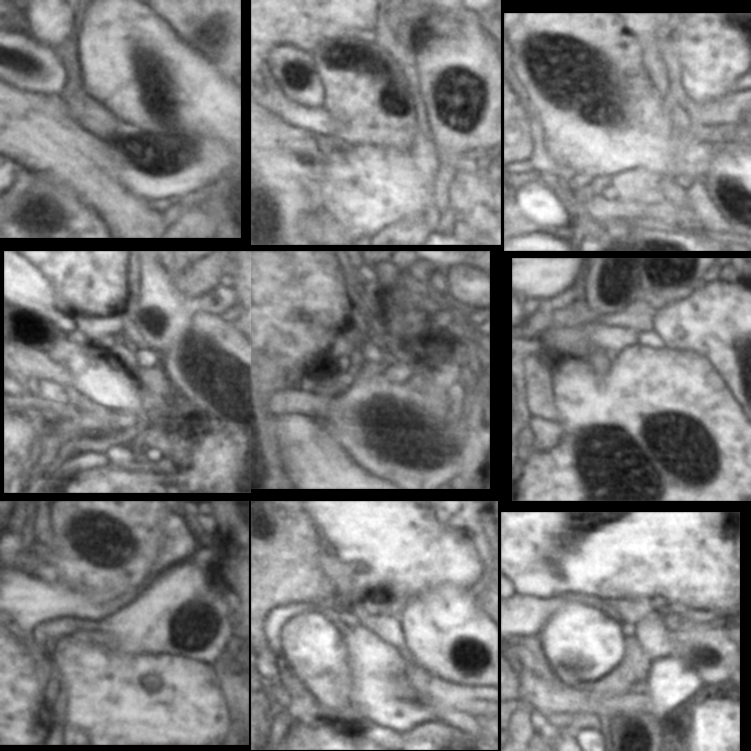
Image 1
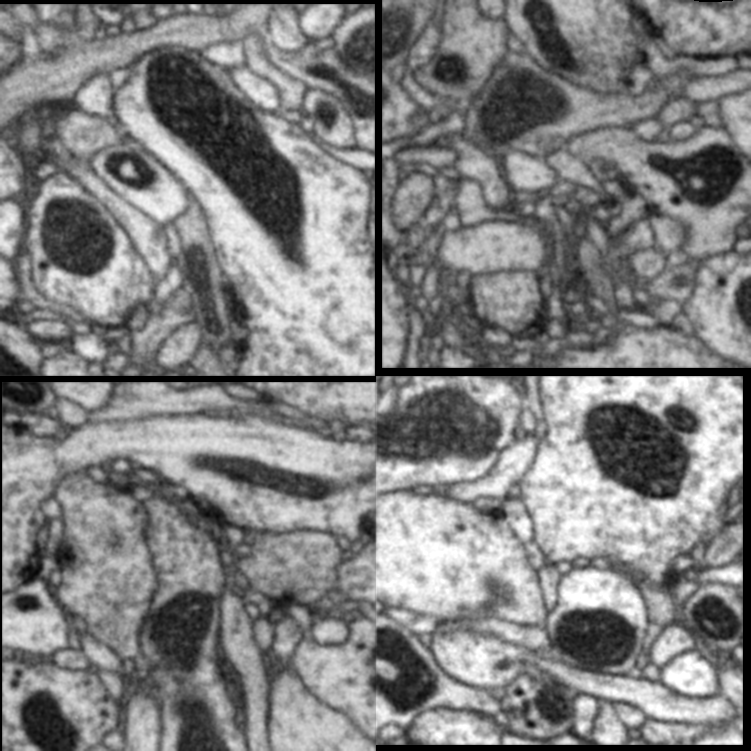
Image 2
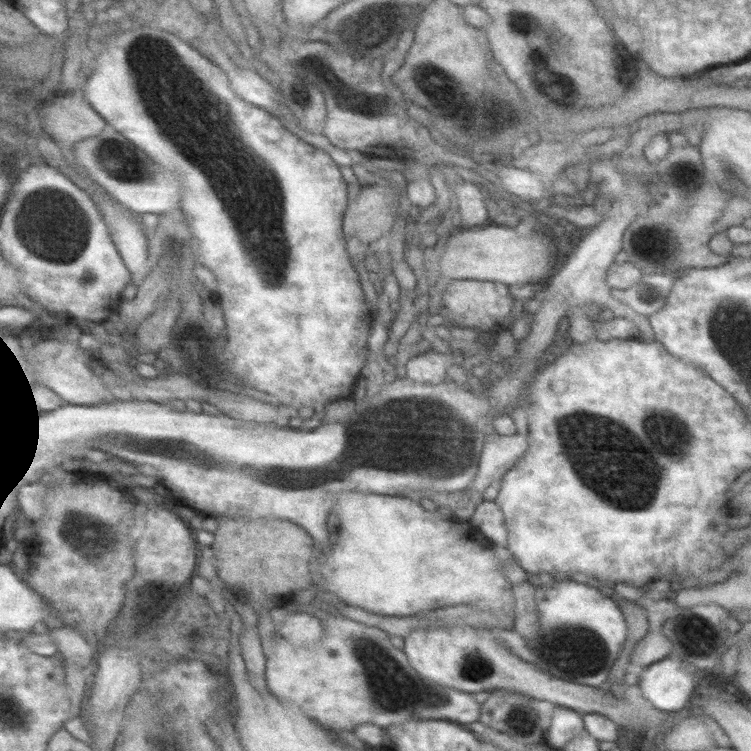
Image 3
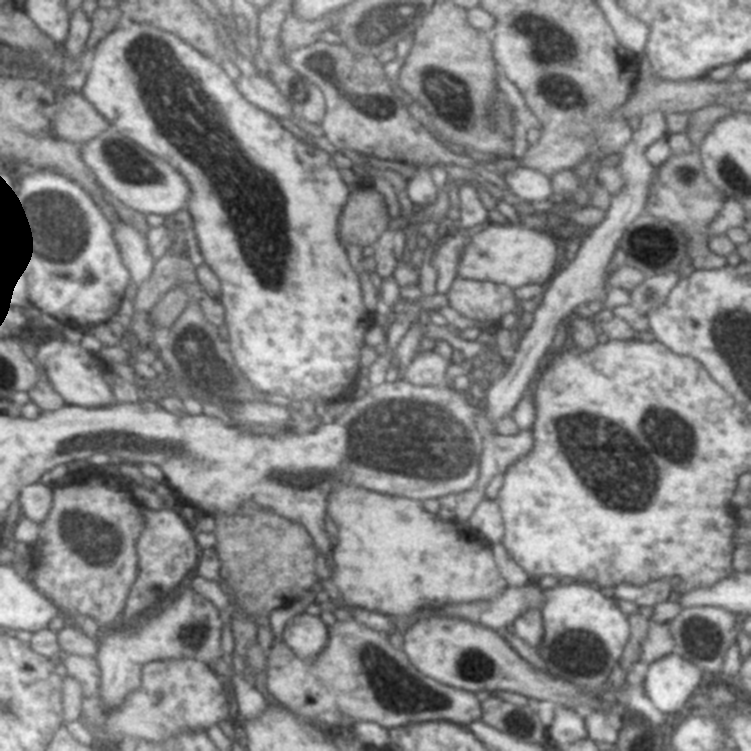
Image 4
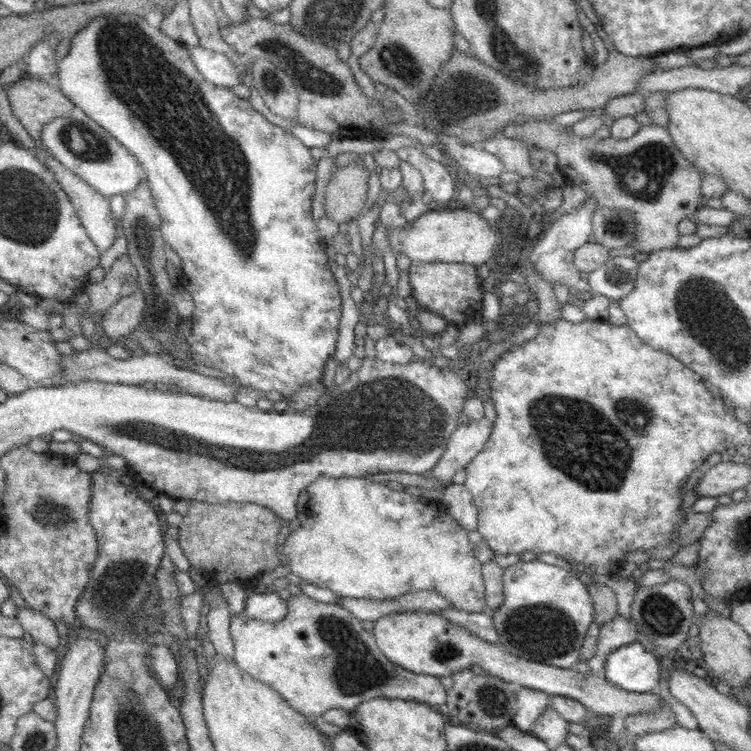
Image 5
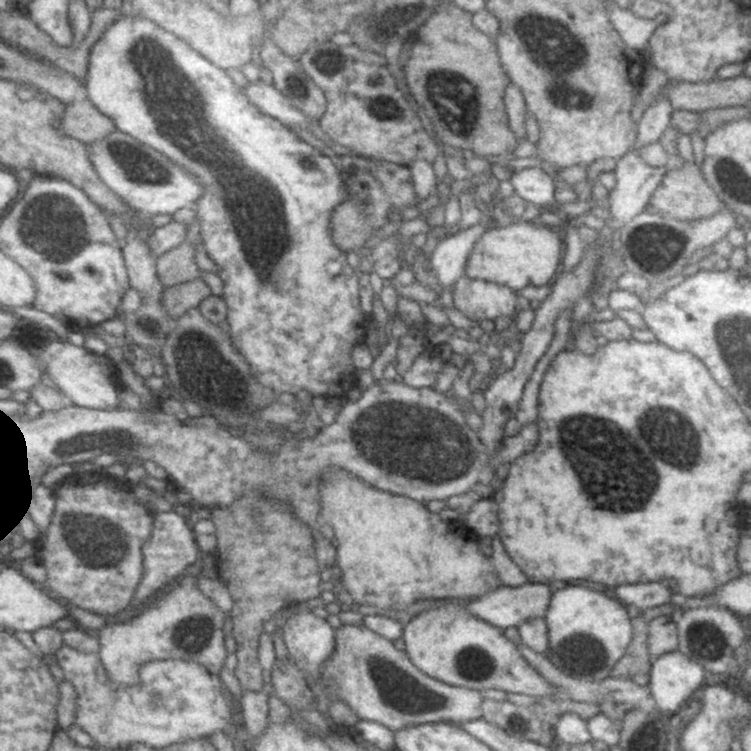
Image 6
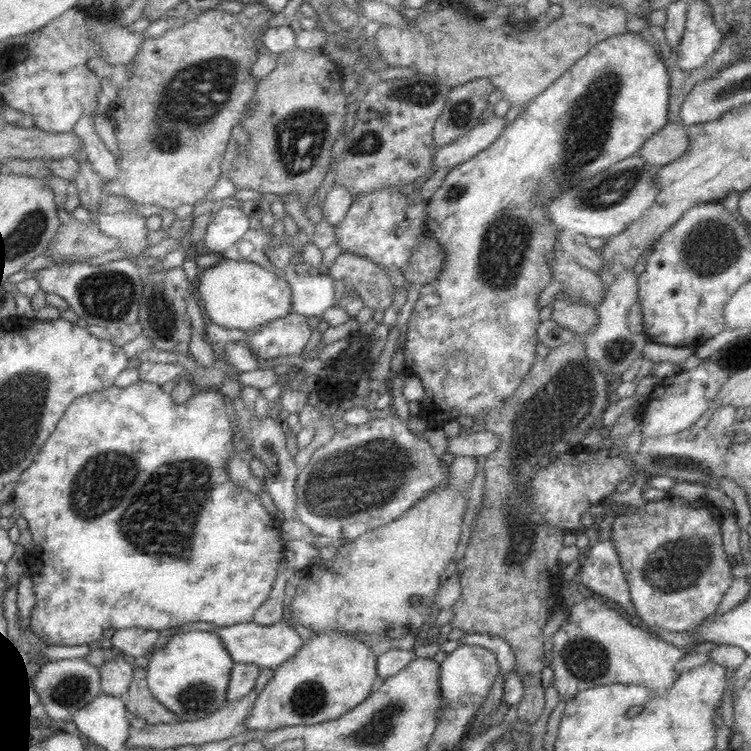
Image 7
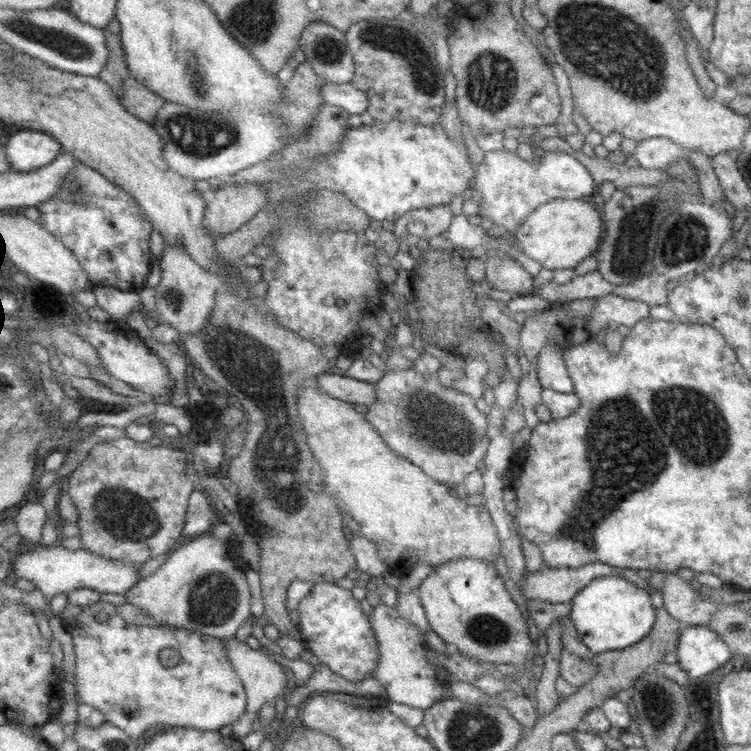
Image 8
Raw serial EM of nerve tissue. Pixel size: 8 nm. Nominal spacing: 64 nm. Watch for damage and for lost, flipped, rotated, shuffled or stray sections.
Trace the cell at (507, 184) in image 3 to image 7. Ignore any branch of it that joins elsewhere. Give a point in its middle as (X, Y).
(228, 225)

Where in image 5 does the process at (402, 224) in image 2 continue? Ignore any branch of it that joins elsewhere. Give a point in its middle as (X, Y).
(346, 196)

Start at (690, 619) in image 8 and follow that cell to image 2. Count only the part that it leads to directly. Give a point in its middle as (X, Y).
(675, 640)

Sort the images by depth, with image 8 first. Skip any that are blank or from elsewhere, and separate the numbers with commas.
8, 1, 7, 6, 4, 3, 5, 2

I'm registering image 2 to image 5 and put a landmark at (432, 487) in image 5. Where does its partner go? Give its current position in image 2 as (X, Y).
(486, 498)

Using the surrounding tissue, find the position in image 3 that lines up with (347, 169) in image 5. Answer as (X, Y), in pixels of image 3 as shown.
(378, 187)

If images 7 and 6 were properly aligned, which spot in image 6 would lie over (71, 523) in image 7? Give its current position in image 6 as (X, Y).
(703, 476)

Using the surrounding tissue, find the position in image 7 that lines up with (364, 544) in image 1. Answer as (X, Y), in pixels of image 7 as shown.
(409, 578)

